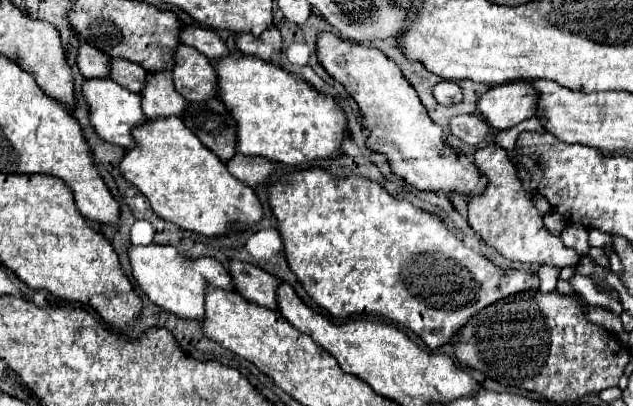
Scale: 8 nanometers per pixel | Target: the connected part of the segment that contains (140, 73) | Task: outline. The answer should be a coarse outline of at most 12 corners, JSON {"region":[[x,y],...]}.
{"region":[[113,59],[111,79],[141,93],[147,71],[133,61]]}

